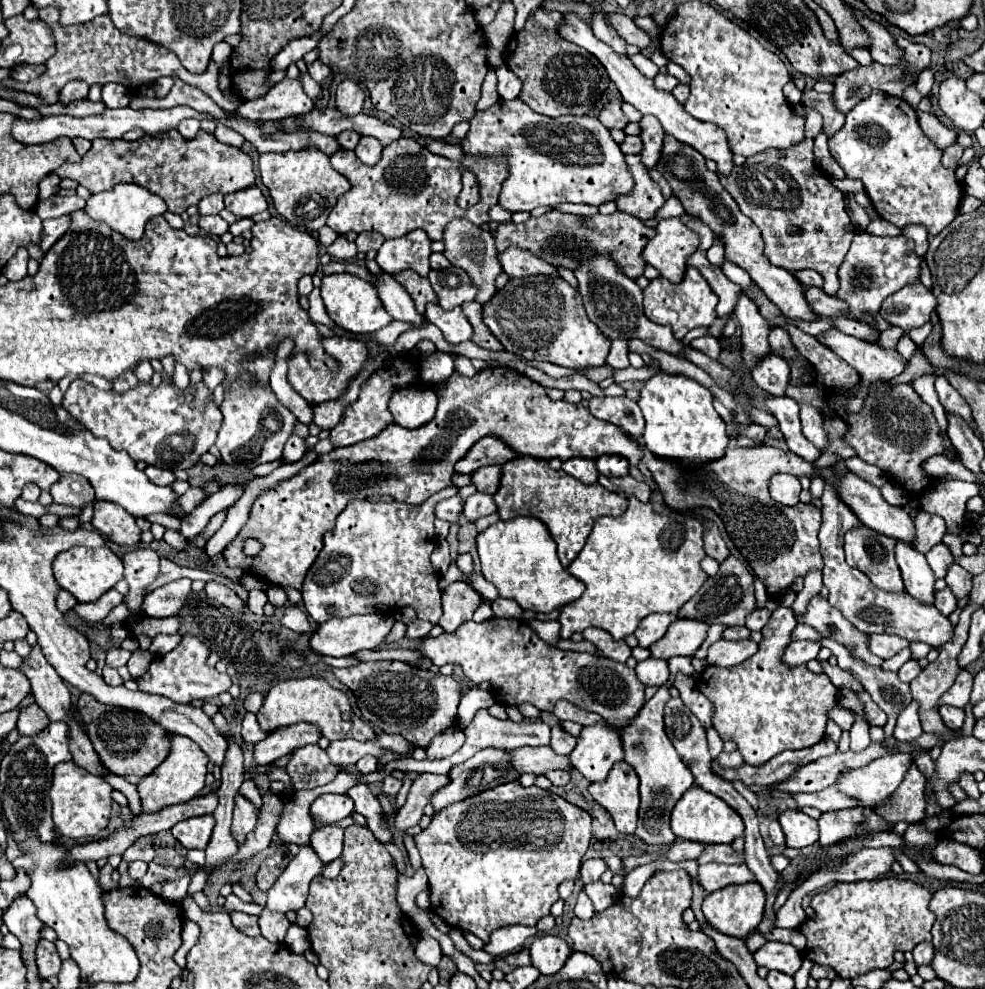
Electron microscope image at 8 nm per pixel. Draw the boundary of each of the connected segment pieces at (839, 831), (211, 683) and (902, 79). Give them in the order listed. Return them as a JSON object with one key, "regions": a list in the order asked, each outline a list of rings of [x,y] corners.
{"regions":[[[[853,807],[853,809],[839,809],[839,811],[827,811],[817,819],[819,825],[819,843],[821,845],[833,845],[841,839],[847,839],[855,835],[857,823],[867,821],[869,827],[879,831],[889,831],[891,827],[885,825],[885,821],[877,819],[871,809],[867,807]]],[[[185,635],[183,641],[171,653],[153,659],[151,669],[143,677],[137,679],[139,689],[147,691],[147,693],[169,697],[179,703],[191,703],[193,699],[217,697],[219,693],[223,693],[231,687],[231,679],[227,677],[227,673],[219,673],[217,669],[207,667],[207,663],[205,663],[207,657],[209,657],[209,649],[197,637]]],[[[897,37],[895,39],[899,49],[903,51],[903,59],[901,63],[897,65],[881,65],[881,63],[871,63],[869,67],[863,67],[859,65],[857,69],[851,69],[843,75],[839,75],[835,79],[835,91],[833,91],[833,97],[835,97],[835,105],[839,111],[847,113],[851,111],[863,97],[871,95],[873,91],[883,91],[887,95],[893,95],[893,97],[903,97],[903,91],[915,83],[915,79],[921,75],[923,69],[927,69],[931,65],[931,51],[925,47],[925,45],[917,45],[917,43],[911,43],[903,37]]]]}

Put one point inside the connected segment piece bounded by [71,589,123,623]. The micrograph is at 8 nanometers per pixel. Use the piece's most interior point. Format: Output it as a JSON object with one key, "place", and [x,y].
{"place":[97,611]}

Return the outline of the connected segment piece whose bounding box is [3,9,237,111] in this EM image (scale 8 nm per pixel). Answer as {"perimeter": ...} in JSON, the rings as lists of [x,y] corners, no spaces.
{"perimeter":[[[41,9],[39,17],[51,27],[57,51],[47,61],[47,71],[41,77],[37,77],[35,81],[29,81],[29,83],[19,83],[15,79],[5,79],[3,83],[9,85],[9,87],[15,87],[15,89],[21,87],[23,91],[39,93],[45,99],[45,103],[55,103],[57,101],[57,93],[63,89],[63,85],[67,81],[73,81],[73,79],[83,79],[89,85],[93,85],[93,83],[105,85],[105,83],[113,81],[113,83],[125,85],[131,93],[135,93],[137,87],[141,87],[143,83],[153,83],[157,77],[179,75],[185,83],[189,83],[189,85],[201,89],[205,95],[209,95],[221,109],[225,109],[225,111],[237,109],[233,103],[229,103],[229,99],[225,99],[221,95],[219,81],[217,81],[219,79],[219,71],[217,71],[217,65],[215,65],[213,59],[209,61],[209,65],[207,65],[203,75],[195,75],[195,73],[187,71],[179,63],[175,53],[171,53],[169,49],[165,49],[161,45],[155,45],[151,41],[145,41],[141,37],[127,37],[125,33],[121,33],[113,25],[109,15],[99,15],[99,17],[95,17],[89,23],[73,25],[73,27],[61,27],[59,25],[59,11],[57,9]]]}

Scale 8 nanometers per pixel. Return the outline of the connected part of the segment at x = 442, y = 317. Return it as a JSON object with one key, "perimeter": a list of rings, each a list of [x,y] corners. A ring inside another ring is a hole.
{"perimeter":[[[431,303],[431,305],[427,305],[425,317],[429,319],[429,323],[437,325],[443,331],[443,337],[451,345],[459,345],[459,343],[471,339],[471,335],[473,335],[473,329],[471,329],[469,321],[465,319],[461,307],[455,307],[453,311],[445,311],[439,305]]]}

